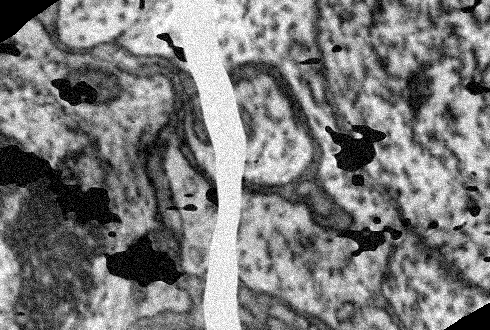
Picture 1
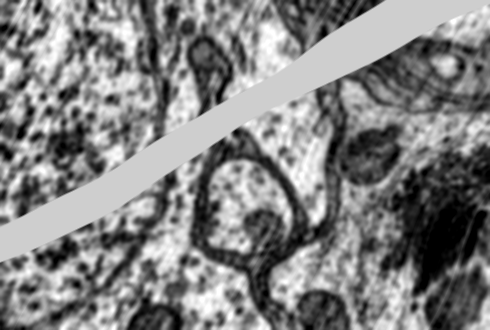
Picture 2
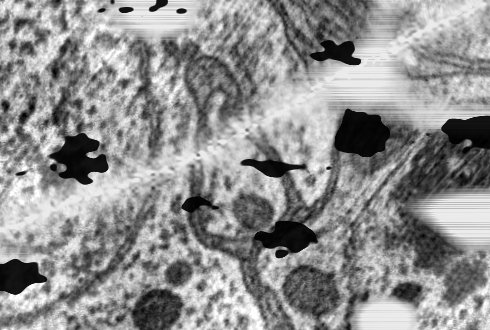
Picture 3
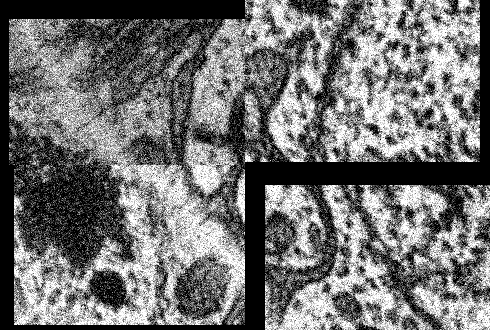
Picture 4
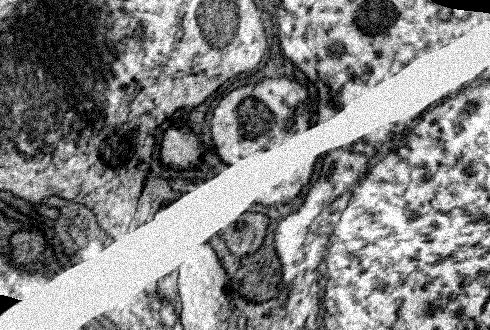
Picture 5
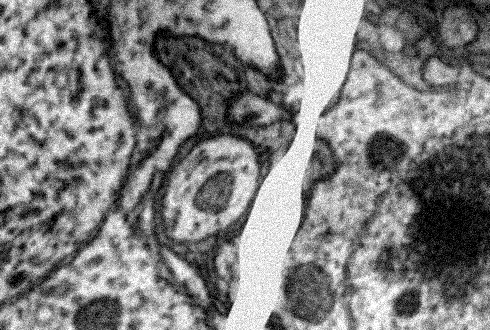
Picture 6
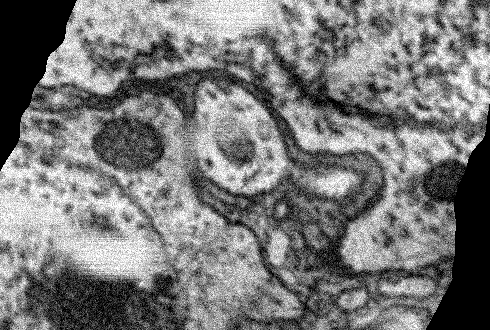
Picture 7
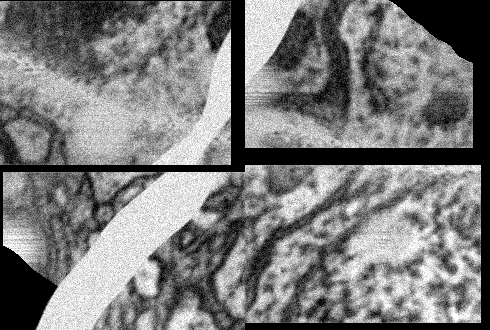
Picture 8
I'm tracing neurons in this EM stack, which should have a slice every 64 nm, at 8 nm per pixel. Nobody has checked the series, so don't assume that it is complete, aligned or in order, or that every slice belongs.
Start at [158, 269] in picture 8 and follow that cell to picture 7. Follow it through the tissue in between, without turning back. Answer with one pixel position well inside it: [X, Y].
[350, 300]

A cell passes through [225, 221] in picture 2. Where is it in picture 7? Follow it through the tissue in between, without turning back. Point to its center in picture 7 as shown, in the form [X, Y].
[234, 136]

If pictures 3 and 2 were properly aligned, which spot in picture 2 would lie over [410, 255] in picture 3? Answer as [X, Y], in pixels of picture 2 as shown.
[409, 279]

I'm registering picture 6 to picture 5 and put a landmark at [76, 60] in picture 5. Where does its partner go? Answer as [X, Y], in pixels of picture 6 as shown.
[442, 218]

